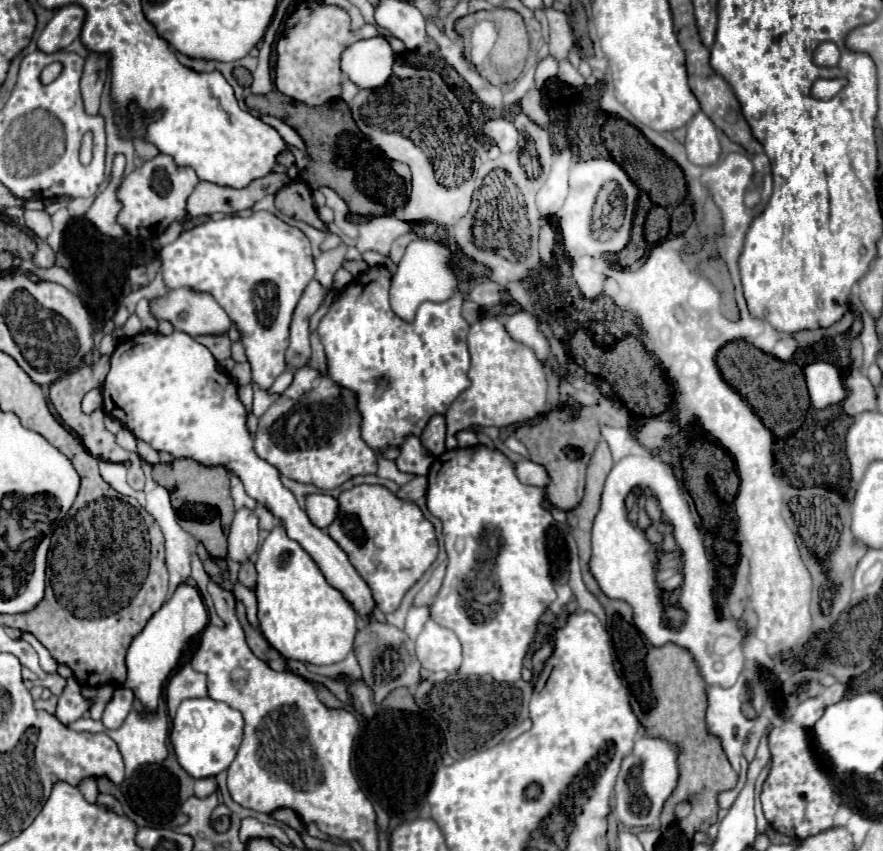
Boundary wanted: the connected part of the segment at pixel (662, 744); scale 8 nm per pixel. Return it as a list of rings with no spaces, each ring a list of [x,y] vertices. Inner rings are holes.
[[[642,736],[636,740],[632,754],[622,762],[614,786],[614,814],[622,826],[654,826],[658,822],[664,802],[678,784],[678,752],[680,748],[664,738]]]

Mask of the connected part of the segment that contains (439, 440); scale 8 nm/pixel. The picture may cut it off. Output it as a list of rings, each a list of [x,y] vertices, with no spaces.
[[[432,416],[428,426],[424,428],[424,432],[420,434],[420,442],[422,446],[432,454],[432,456],[440,456],[446,448],[444,448],[444,438],[446,438],[446,422],[444,416]]]

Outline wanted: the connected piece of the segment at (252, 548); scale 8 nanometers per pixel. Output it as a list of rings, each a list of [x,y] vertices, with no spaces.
[[[242,508],[236,512],[228,532],[228,558],[246,562],[258,548],[258,518],[252,510]]]

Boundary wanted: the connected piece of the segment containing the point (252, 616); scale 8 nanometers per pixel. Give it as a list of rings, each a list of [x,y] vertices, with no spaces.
[[[236,582],[236,586],[234,586],[234,596],[236,596],[238,600],[244,602],[246,614],[248,614],[248,622],[258,630],[258,618],[256,618],[256,612],[258,612],[258,608],[256,608],[256,594],[254,594],[250,588],[244,588],[242,584]]]

